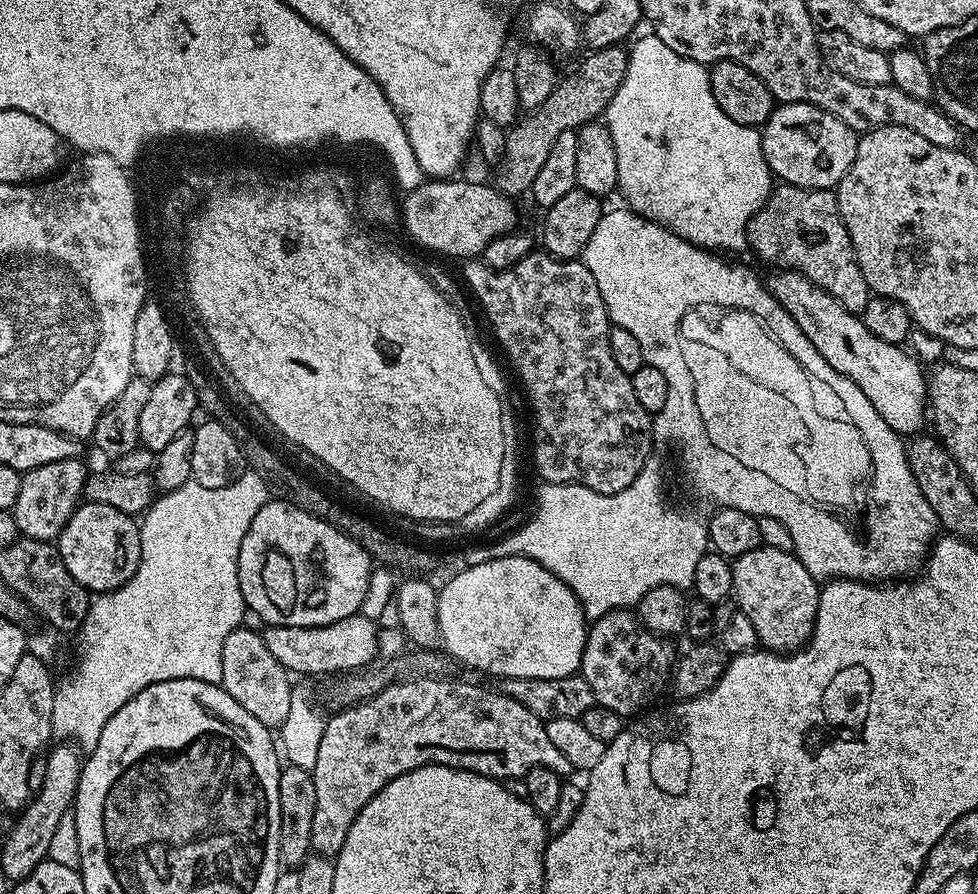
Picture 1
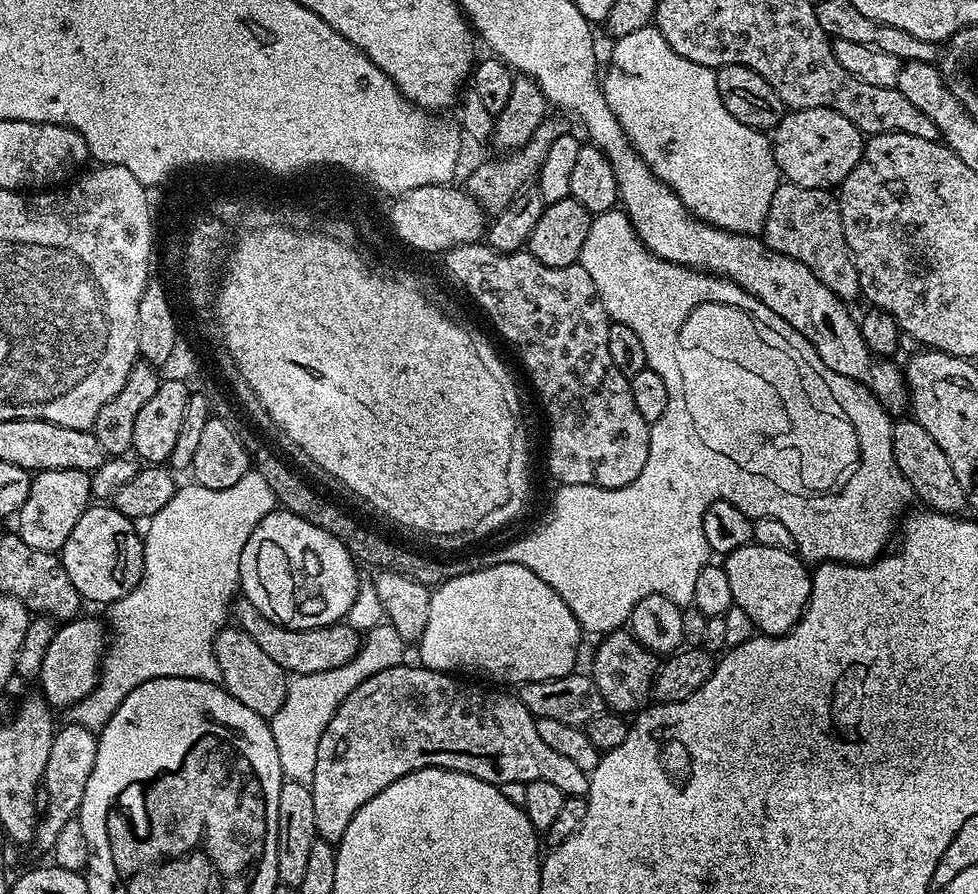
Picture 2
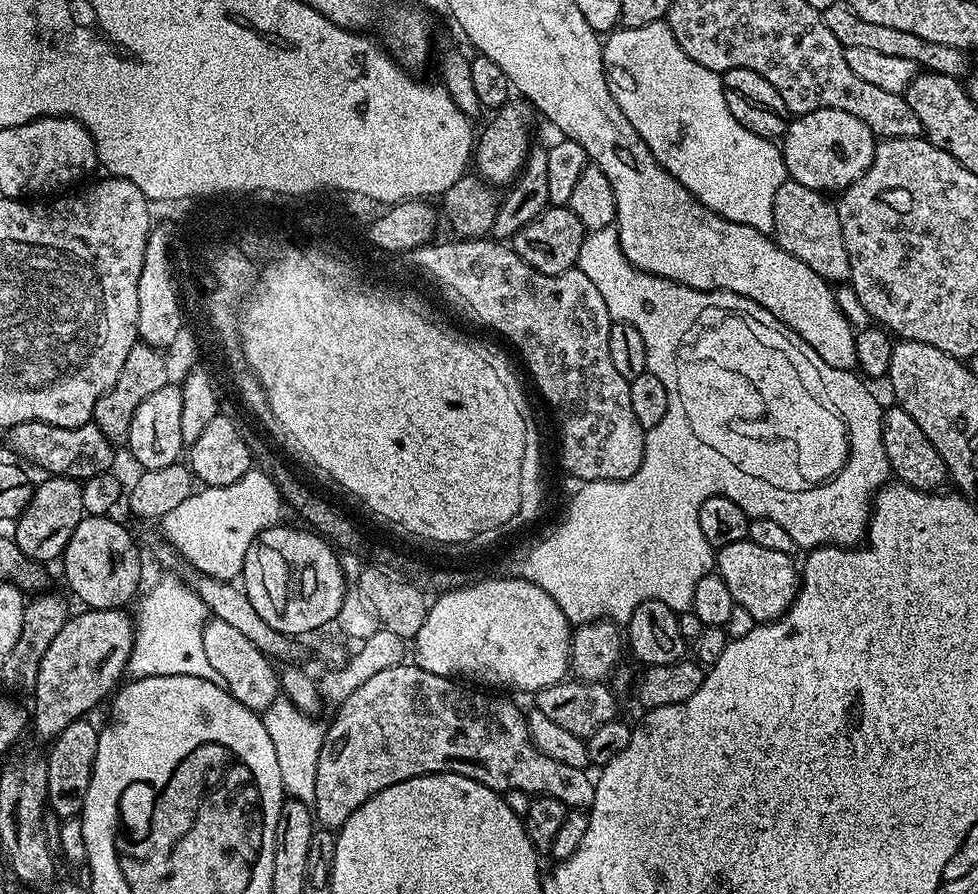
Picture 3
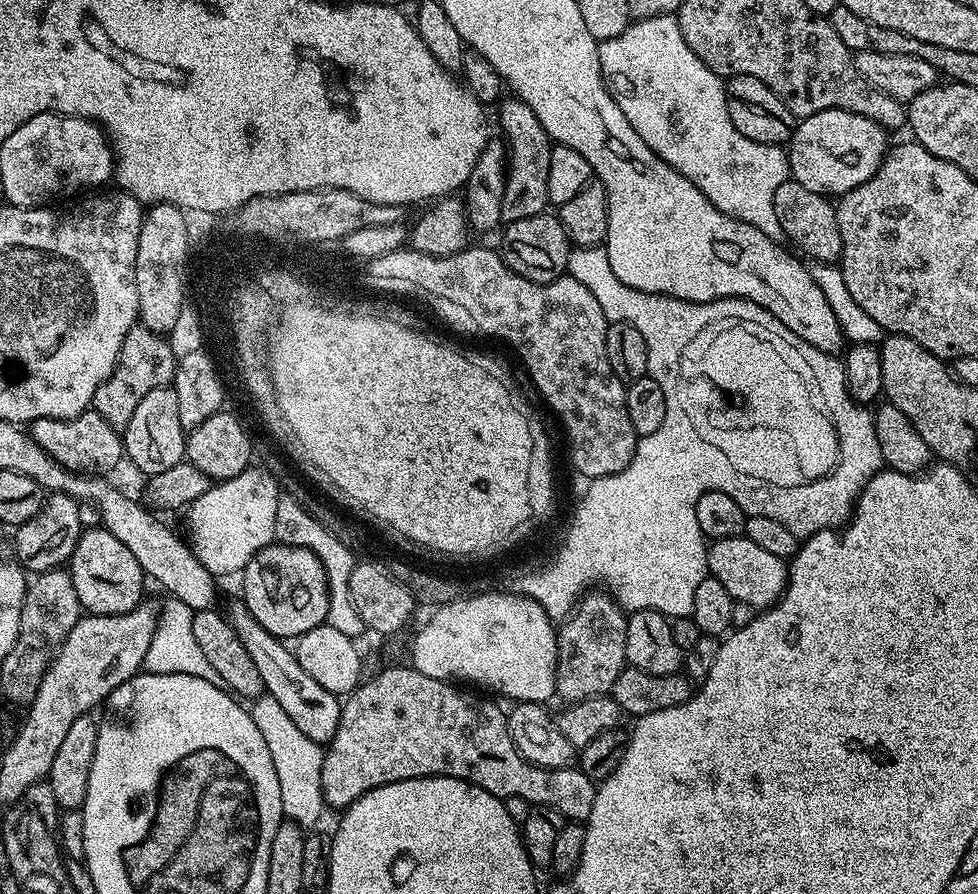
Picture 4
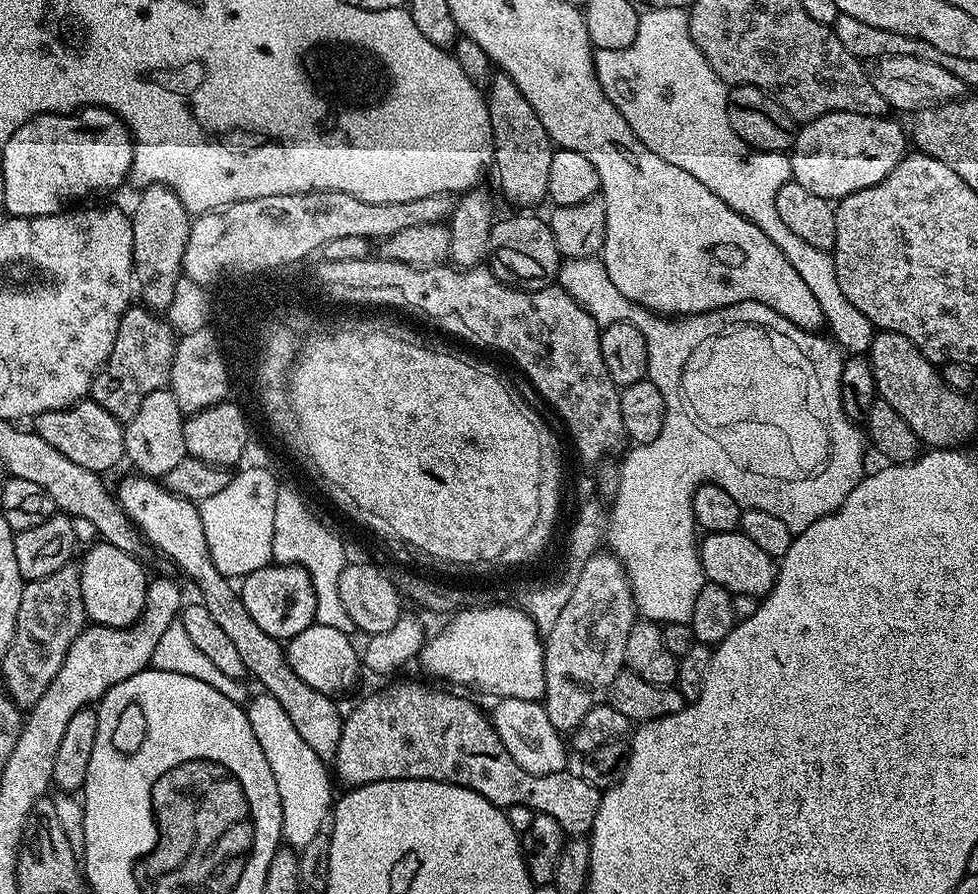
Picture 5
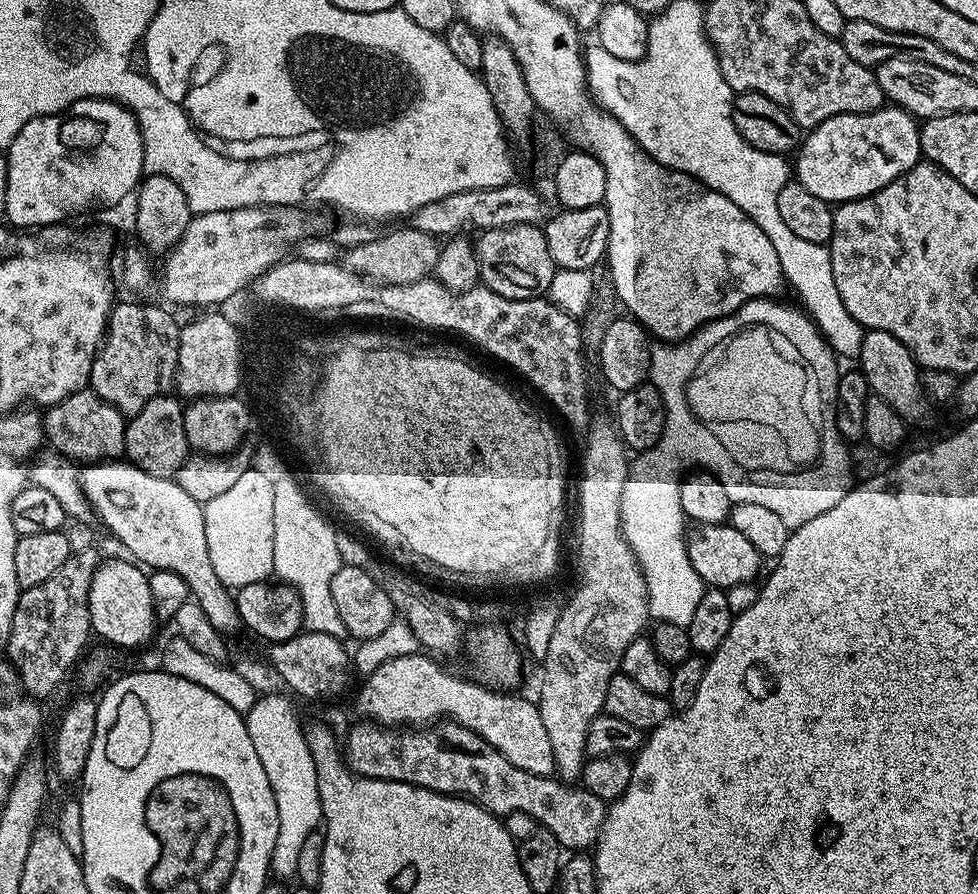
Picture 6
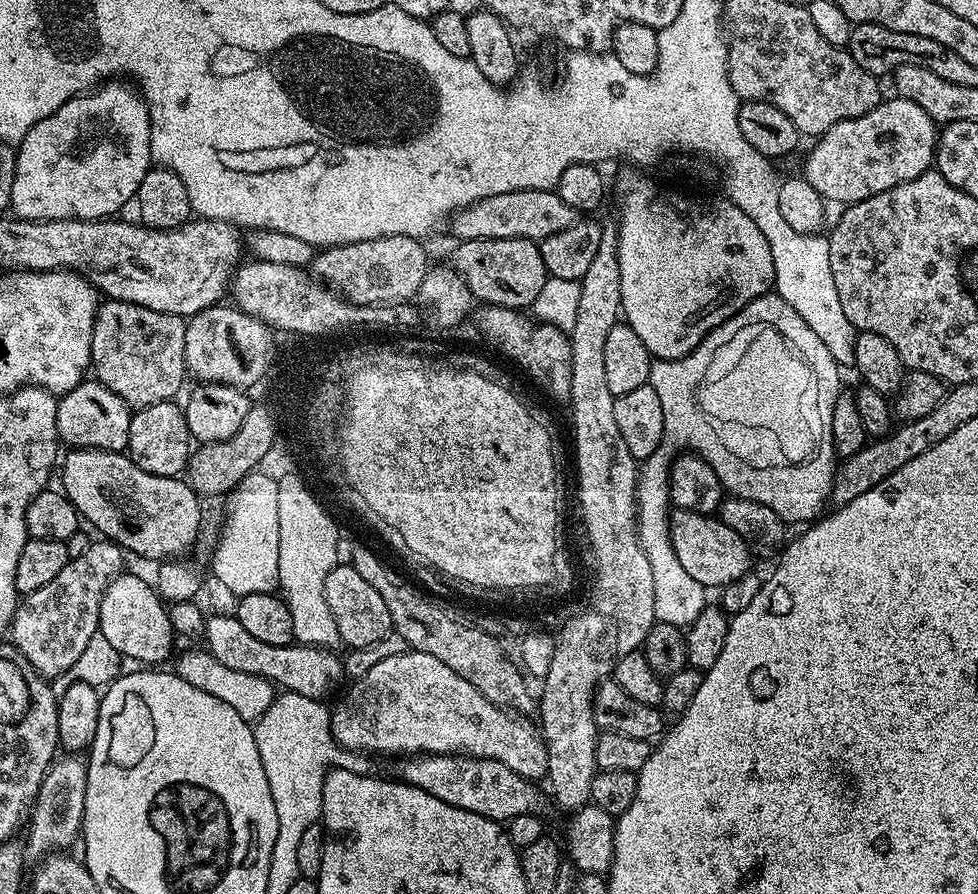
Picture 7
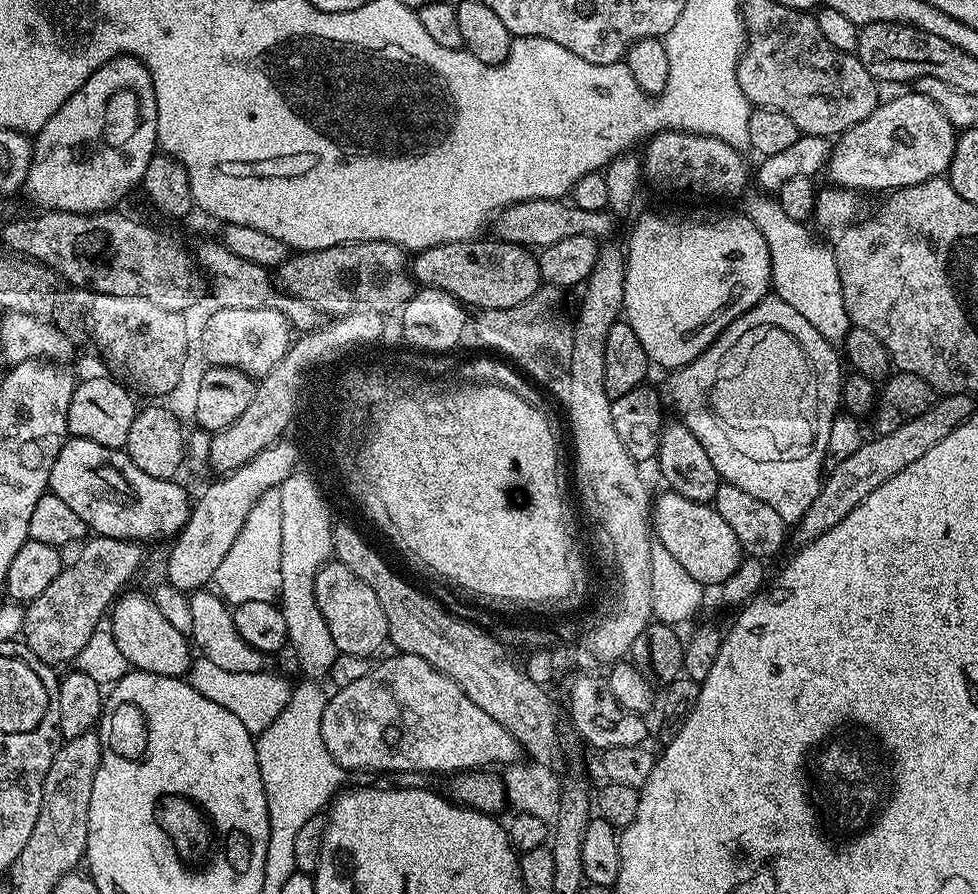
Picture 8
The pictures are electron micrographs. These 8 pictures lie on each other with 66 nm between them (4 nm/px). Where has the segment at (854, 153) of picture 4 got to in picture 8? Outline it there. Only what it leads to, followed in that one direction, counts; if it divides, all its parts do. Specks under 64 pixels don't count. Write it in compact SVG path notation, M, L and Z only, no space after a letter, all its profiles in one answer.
M909 90L905 96L896 96L893 100L887 100L877 104L870 118L866 118L839 137L838 143L832 149L832 156L828 160L826 169L826 176L832 179L829 181L833 185L853 190L869 188L872 192L882 188L899 190L918 186L927 180L935 180L947 173L956 153L958 139L958 129L950 122L950 118L946 118L946 114L937 104L930 102L930 98L915 90Z

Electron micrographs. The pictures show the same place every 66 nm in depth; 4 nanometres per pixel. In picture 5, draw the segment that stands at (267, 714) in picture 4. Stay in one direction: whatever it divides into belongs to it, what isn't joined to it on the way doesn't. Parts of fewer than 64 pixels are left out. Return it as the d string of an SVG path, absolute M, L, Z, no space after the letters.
M267 694L259 695L253 695L246 704L250 730L254 730L254 738L258 738L258 746L262 746L266 762L270 762L274 782L278 785L278 798L282 798L283 843L293 850L299 850L318 838L318 834L329 823L334 807L334 780L329 765L327 768L320 761L321 753L310 750L310 746L306 746L298 735L298 730L294 730L294 722L290 722L290 714L286 714L282 702Z

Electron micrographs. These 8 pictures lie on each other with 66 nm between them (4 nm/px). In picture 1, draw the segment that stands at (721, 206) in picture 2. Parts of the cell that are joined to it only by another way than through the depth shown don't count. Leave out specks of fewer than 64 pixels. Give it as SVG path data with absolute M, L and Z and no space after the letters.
M654 34L647 35L642 37L633 48L627 49L626 76L622 78L622 84L618 86L614 98L609 102L606 113L606 127L610 138L614 138L614 150L618 154L619 195L622 194L628 199L626 204L631 211L639 212L647 220L654 220L656 223L664 225L675 236L689 240L698 248L719 250L721 253L745 251L748 248L750 218L754 218L754 214L767 202L768 195L771 194L774 187L772 171L769 170L766 158L762 154L760 128L748 128L745 124L734 122L722 110L722 106L718 106L718 102L714 102L714 90L710 90L710 78L705 65L674 54L674 50L670 50L670 46L666 46L666 42L662 42Z

